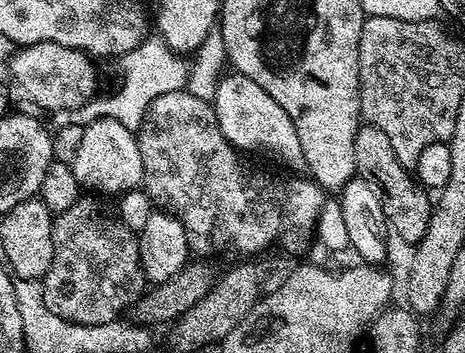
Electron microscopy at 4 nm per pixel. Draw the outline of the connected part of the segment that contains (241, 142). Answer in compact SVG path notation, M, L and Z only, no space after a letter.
M235 71L225 74L216 89L212 106L219 129L226 135L227 141L237 149L246 153L257 153L262 147L262 139L282 139L282 153L298 153L298 168L306 166L294 123L286 111L283 111L254 79Z

